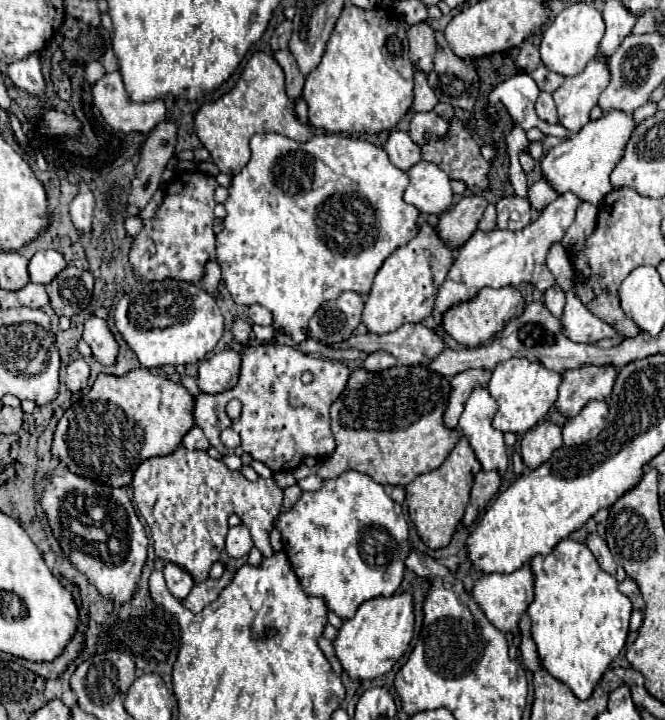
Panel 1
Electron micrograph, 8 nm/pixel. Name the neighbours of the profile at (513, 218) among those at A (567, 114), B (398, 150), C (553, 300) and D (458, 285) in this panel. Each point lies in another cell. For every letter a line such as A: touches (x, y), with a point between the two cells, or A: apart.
A: apart
B: apart
C: apart
D: touches (513, 230)

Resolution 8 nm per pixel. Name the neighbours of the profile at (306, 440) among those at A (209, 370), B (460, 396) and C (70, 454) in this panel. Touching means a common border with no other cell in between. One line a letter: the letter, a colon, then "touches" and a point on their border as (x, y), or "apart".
A: touches (230, 388)
B: apart
C: touches (193, 411)

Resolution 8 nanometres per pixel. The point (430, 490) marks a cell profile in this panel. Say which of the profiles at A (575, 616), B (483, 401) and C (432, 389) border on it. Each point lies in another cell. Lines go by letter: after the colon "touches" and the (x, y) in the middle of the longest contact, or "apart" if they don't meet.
A: apart
B: touches (473, 450)
C: touches (434, 468)

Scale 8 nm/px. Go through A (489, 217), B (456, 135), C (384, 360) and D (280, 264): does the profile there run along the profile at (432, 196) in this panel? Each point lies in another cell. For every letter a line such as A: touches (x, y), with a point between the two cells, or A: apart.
A: apart
B: touches (438, 166)
C: apart
D: touches (403, 194)

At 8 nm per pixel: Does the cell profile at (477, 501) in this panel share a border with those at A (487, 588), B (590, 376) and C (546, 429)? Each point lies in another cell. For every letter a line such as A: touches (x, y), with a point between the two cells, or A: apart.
A: apart
B: apart
C: apart

